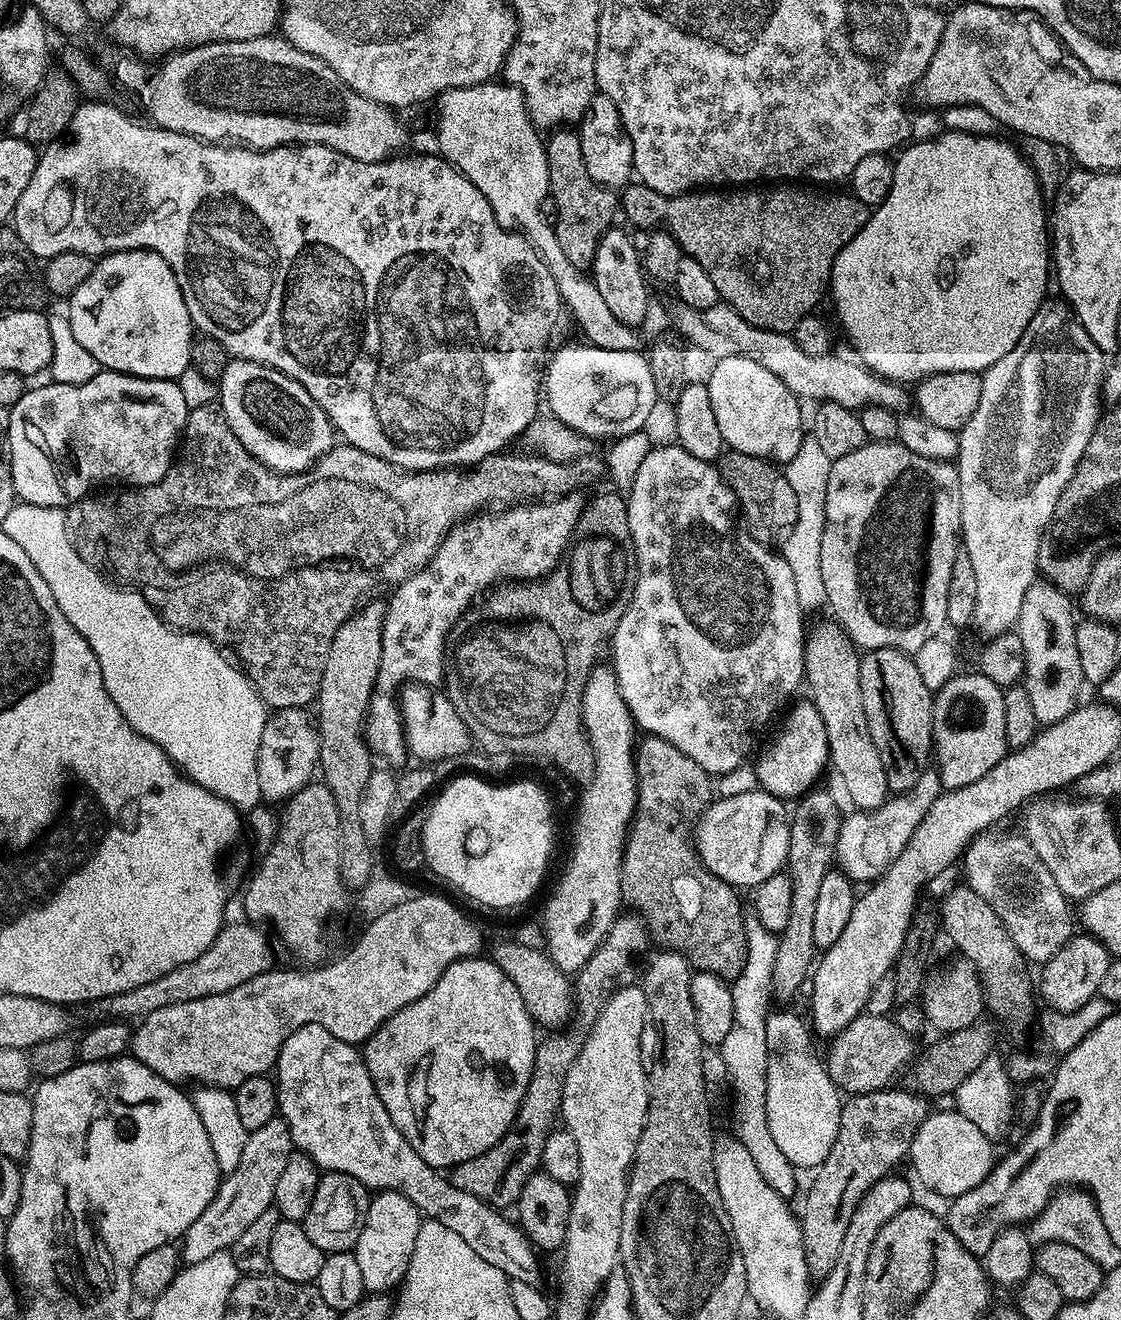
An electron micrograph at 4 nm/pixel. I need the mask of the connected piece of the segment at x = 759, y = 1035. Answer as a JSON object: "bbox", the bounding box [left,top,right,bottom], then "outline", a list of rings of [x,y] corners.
{"bbox":[718,970,797,1198],"outline":[[[750,970],[748,976],[731,981],[734,994],[734,1023],[726,1038],[718,1045],[718,1052],[724,1059],[728,1080],[732,1083],[732,1128],[734,1137],[747,1152],[761,1172],[762,1178],[785,1198],[792,1198],[796,1192],[797,1169],[782,1154],[770,1134],[766,1118],[766,1074],[768,1073],[768,1051],[766,1050],[766,1018],[773,1003],[773,996],[764,996],[764,972]]]}

